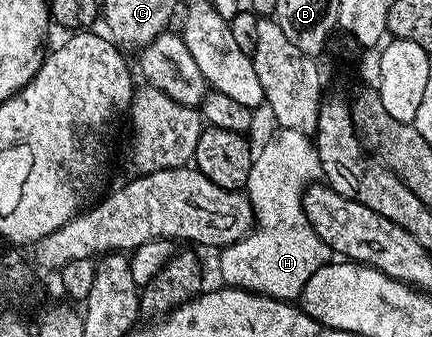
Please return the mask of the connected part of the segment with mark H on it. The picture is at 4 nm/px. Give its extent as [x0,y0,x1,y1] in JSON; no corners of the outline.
[220,127,333,302]

